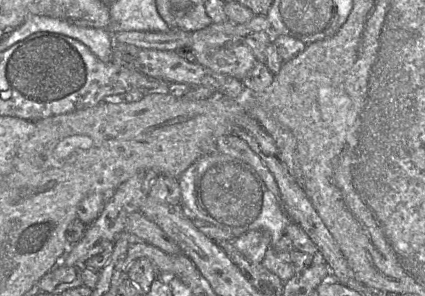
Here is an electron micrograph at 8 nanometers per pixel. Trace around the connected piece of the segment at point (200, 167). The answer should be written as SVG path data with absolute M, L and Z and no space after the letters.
M205 154L178 177L178 183L181 190L180 204L190 217L215 225L236 238L252 230L265 230L270 235L271 249L291 222L255 169L232 156Z

